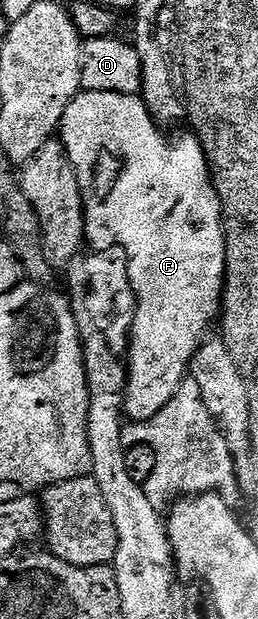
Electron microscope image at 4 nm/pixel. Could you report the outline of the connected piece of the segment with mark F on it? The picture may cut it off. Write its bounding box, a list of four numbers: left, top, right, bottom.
[61,91,227,423]

